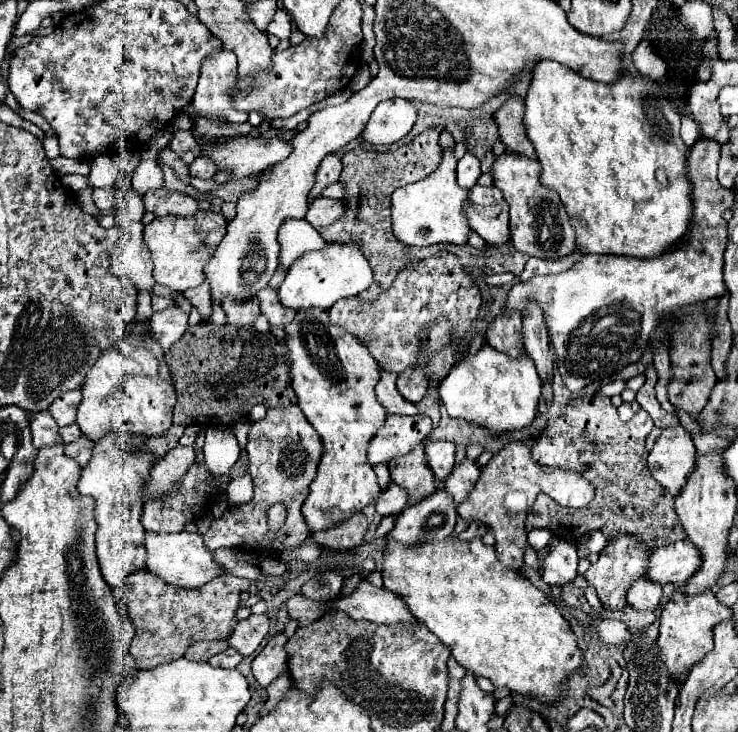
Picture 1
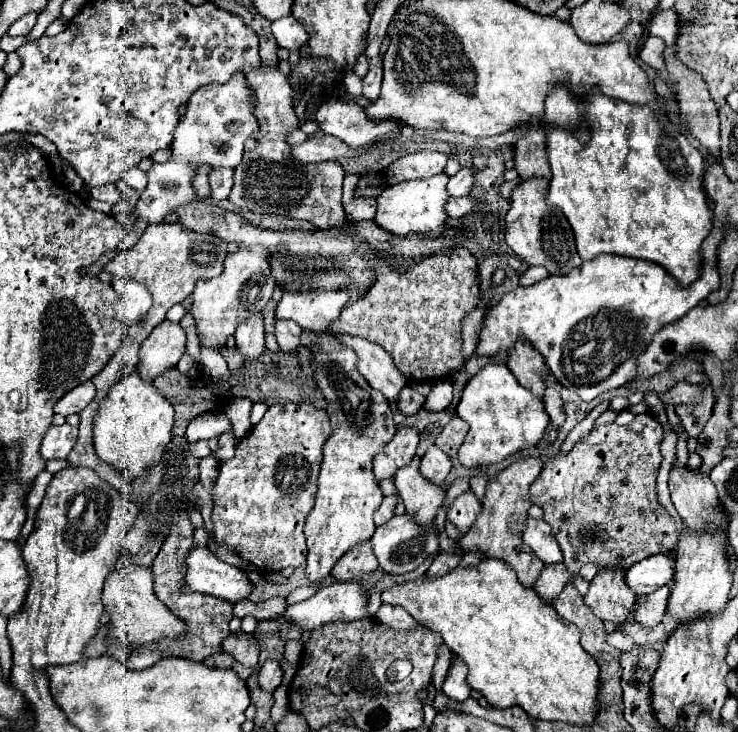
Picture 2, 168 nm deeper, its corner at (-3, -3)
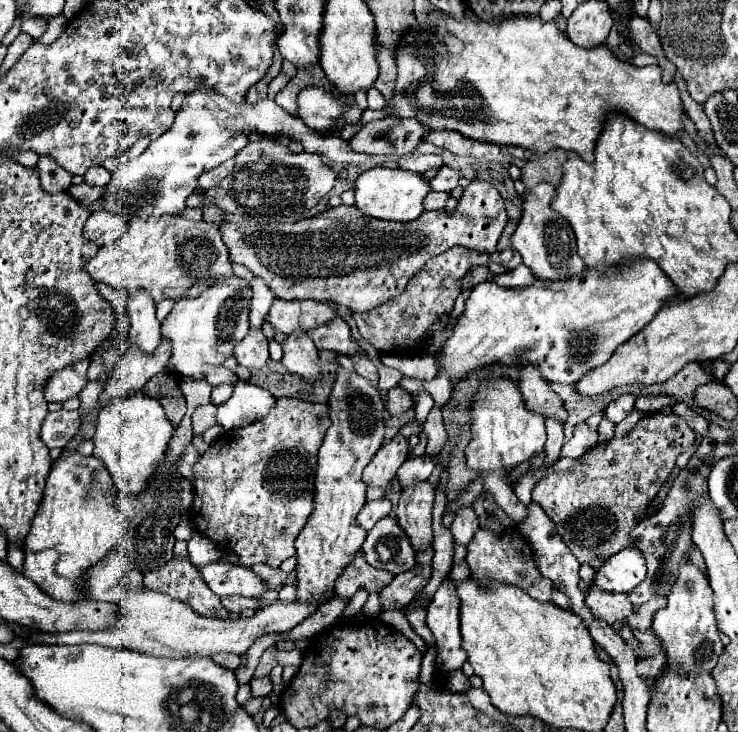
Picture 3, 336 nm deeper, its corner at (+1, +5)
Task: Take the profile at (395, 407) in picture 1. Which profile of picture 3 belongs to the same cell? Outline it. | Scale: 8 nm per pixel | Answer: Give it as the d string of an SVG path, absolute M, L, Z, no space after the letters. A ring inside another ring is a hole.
M333 318L327 324L321 324L307 334L313 338L317 350L333 350L345 356L359 356L359 344L349 334L349 326L343 318Z

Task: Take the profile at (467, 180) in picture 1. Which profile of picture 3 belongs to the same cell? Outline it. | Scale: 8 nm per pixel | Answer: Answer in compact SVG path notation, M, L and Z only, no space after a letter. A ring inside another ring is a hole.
M443 166L439 174L431 180L431 188L437 192L451 192L457 186L457 180L459 180L459 172L449 166Z

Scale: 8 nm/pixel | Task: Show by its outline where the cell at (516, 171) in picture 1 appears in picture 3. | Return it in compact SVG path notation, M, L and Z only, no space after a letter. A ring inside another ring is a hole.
M541 182L539 186L533 186L523 196L523 214L517 224L517 230L511 236L513 248L521 254L523 264L533 270L537 278L569 278L575 274L581 274L585 270L585 262L577 254L575 234L571 230L571 224L551 208L551 200L555 196L555 188L547 182Z

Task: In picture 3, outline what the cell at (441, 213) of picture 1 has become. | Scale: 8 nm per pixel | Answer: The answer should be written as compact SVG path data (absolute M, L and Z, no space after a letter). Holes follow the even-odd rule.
M371 168L359 174L355 182L355 206L373 218L411 222L425 212L425 196L431 192L429 180L423 174L411 174L401 168Z

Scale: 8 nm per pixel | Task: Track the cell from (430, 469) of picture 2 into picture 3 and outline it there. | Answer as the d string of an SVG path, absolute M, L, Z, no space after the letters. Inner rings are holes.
M425 454L415 456L415 458L407 458L407 462L401 464L401 468L397 470L397 480L403 488L413 486L415 482L427 480L435 466L437 466L437 462L431 456L425 456Z

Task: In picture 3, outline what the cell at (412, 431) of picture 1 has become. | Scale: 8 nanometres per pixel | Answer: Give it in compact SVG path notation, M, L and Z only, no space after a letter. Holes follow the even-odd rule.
M397 434L389 442L385 442L373 460L363 470L363 482L367 486L383 486L389 488L389 482L395 478L397 468L407 460L407 438Z

